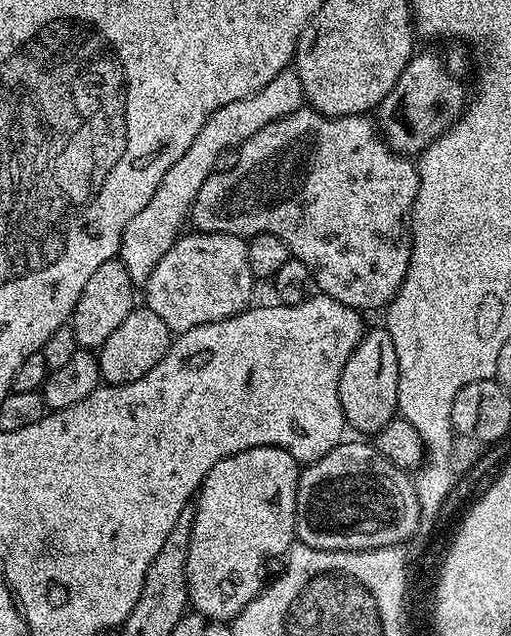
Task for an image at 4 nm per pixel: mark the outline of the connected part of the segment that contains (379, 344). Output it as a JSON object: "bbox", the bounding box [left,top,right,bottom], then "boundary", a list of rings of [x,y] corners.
{"bbox":[337,325,399,437],"boundary":[[[378,325],[378,327],[373,327],[364,332],[361,337],[361,343],[359,346],[355,348],[355,350],[351,353],[351,357],[347,361],[347,365],[343,365],[343,373],[341,374],[340,379],[337,380],[337,401],[339,404],[340,414],[345,415],[345,419],[350,423],[351,426],[354,427],[357,431],[362,431],[363,434],[369,435],[365,437],[373,437],[376,436],[378,431],[382,431],[385,426],[389,424],[389,422],[395,418],[398,414],[397,409],[397,394],[399,393],[399,357],[395,357],[395,341],[391,341],[391,333],[389,332],[388,327],[384,325]]]}

